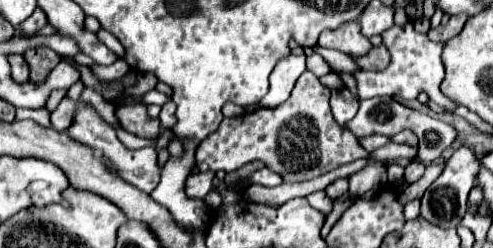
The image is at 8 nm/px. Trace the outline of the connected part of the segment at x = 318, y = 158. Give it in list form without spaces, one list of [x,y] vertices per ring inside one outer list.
[[[305,71],[291,97],[273,109],[255,109],[251,113],[223,119],[217,133],[205,137],[195,151],[199,171],[235,171],[247,161],[263,161],[271,171],[279,173],[283,183],[301,183],[325,175],[345,163],[367,157],[369,153],[351,131],[337,125],[329,105],[331,91],[321,81]]]

